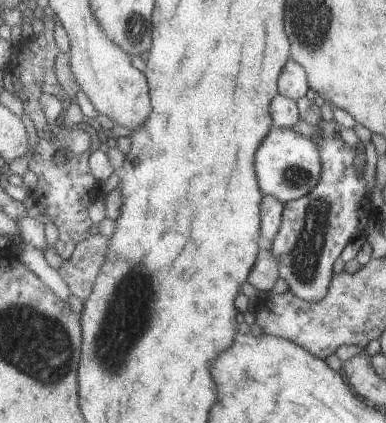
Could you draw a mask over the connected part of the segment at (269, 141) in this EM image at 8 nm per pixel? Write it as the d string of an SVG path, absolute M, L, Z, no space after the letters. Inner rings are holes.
M274 128L257 151L259 191L285 204L300 199L317 185L322 174L322 155L314 140L303 137L289 128Z

